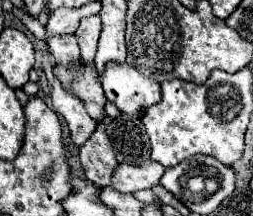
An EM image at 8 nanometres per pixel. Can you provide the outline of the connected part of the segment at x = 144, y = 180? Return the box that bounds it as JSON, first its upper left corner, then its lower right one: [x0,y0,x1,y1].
[110,161,164,193]

